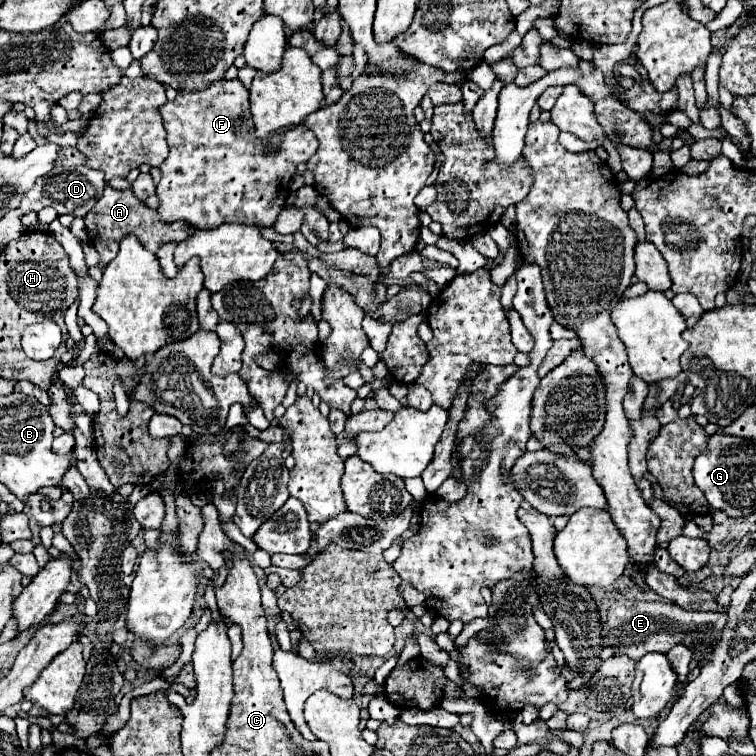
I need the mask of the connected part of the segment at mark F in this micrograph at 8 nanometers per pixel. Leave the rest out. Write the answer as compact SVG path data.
M237 77L219 79L203 91L177 93L177 97L173 101L167 101L159 111L167 129L169 145L169 157L161 165L163 177L157 185L157 211L161 219L169 223L181 219L195 229L213 229L223 223L271 227L285 205L285 199L289 195L289 181L295 175L301 155L297 153L299 145L295 145L295 159L283 159L283 155L289 157L289 153L277 153L275 157L263 155L263 143L259 143L259 139L255 137L253 119L249 113L247 87Z

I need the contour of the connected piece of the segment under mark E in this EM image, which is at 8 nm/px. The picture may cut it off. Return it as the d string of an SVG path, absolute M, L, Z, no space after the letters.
M619 601L611 605L607 611L607 647L613 647L615 653L627 655L633 661L639 661L649 651L667 653L673 645L683 643L693 653L711 653L717 641L721 639L721 631L727 623L727 611L683 611L683 607L675 607L671 603L643 603L643 601Z

